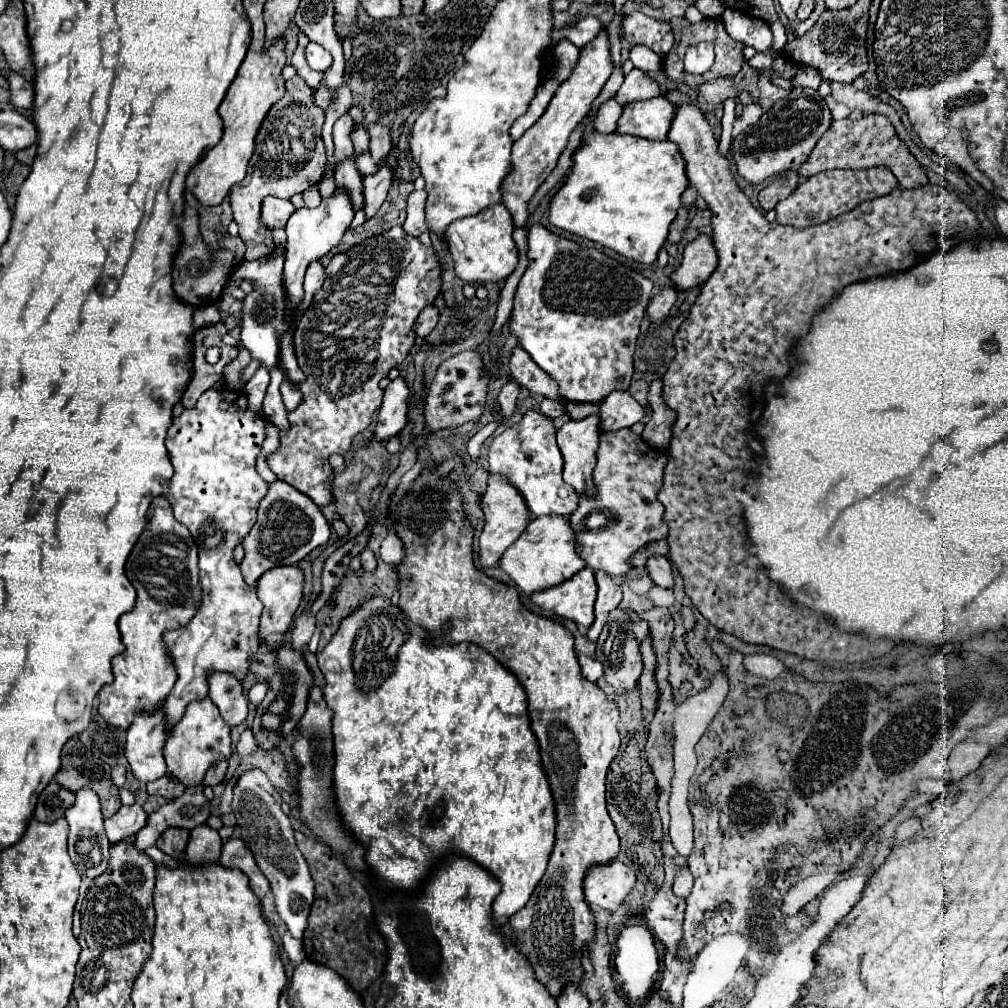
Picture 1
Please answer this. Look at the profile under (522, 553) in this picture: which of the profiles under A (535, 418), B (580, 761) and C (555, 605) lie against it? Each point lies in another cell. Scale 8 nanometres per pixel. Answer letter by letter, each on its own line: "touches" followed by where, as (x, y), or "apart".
A: touches (551, 514)
B: touches (515, 586)
C: touches (560, 582)

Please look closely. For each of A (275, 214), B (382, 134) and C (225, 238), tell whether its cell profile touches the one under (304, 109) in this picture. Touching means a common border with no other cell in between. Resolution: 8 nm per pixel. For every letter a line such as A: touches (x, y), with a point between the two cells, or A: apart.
A: touches (261, 207)
B: apart
C: touches (244, 245)

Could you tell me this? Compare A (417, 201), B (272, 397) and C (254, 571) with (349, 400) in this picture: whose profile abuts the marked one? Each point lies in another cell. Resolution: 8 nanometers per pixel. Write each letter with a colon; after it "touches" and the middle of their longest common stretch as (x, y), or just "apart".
A: touches (408, 233)
B: touches (289, 424)
C: touches (300, 491)

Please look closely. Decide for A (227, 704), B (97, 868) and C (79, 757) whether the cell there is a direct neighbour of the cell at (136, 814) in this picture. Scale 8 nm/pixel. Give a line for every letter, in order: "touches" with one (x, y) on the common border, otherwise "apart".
A: apart
B: touches (105, 831)
C: touches (114, 812)

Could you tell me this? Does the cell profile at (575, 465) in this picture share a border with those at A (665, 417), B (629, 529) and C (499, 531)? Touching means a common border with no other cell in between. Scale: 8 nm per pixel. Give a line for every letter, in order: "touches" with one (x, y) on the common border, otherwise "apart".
A: apart
B: touches (593, 469)
C: apart

